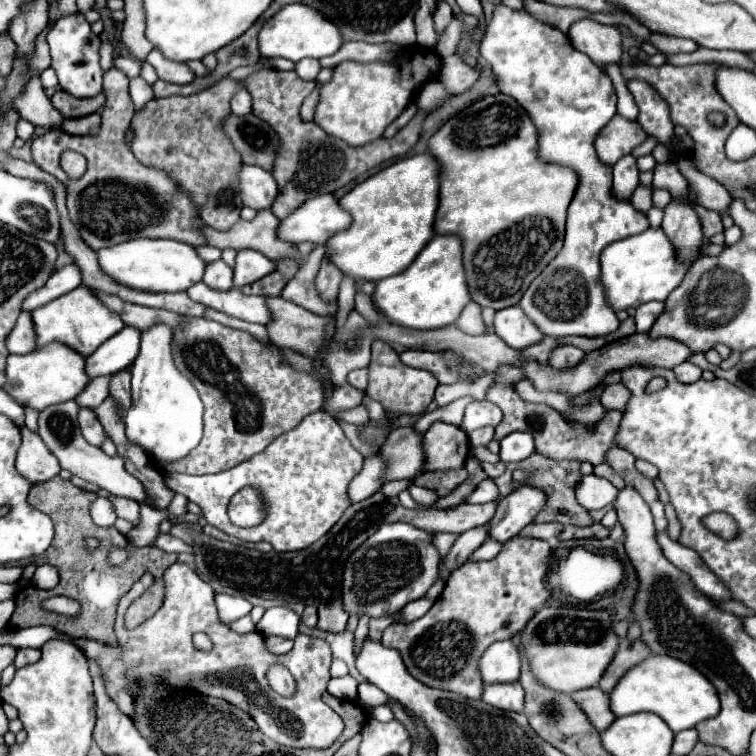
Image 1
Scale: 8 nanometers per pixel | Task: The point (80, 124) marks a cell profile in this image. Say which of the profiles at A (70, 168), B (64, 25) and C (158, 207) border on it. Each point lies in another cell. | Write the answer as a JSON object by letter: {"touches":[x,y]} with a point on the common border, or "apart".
{"A":"apart","B":"apart","C":{"touches":[86,134]}}

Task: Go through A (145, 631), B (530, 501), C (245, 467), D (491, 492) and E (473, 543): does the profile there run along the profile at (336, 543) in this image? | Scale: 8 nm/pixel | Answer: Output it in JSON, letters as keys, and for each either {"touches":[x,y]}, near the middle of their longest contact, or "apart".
{"A":{"touches":[201,575]},"B":{"touches":[494,514]},"C":{"touches":[317,539]},"D":{"touches":[481,502]},"E":{"touches":[471,529]}}

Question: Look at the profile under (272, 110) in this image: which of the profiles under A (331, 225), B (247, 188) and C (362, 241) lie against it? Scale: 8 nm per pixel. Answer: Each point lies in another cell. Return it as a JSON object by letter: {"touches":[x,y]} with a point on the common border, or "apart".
{"A":{"touches":[304,202]},"B":{"touches":[277,189]},"C":{"touches":[387,162]}}

